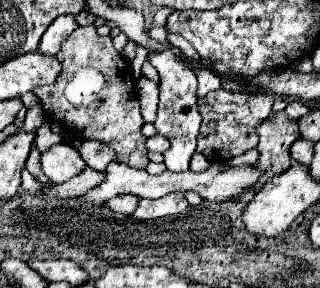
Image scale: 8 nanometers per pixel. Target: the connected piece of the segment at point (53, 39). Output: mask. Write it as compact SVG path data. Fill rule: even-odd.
M59 16L43 34L41 42L39 42L39 52L43 54L57 54L63 40L67 40L67 36L77 28L75 24L75 16Z

